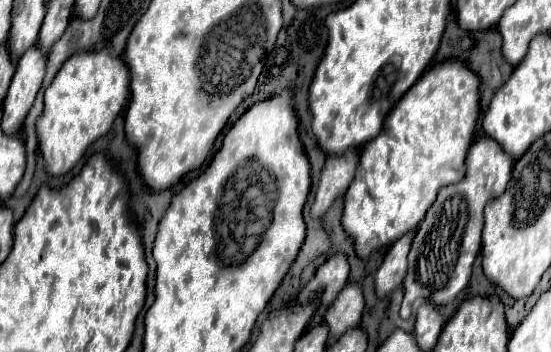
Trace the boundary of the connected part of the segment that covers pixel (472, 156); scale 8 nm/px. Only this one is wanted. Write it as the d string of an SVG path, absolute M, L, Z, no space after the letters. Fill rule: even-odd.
M482 137L472 143L466 153L466 173L458 183L440 189L436 201L420 223L408 255L408 271L404 277L404 301L400 315L408 319L412 307L420 299L430 299L436 305L448 305L468 285L472 263L480 251L482 209L488 201L500 197L510 181L514 161L492 139Z

